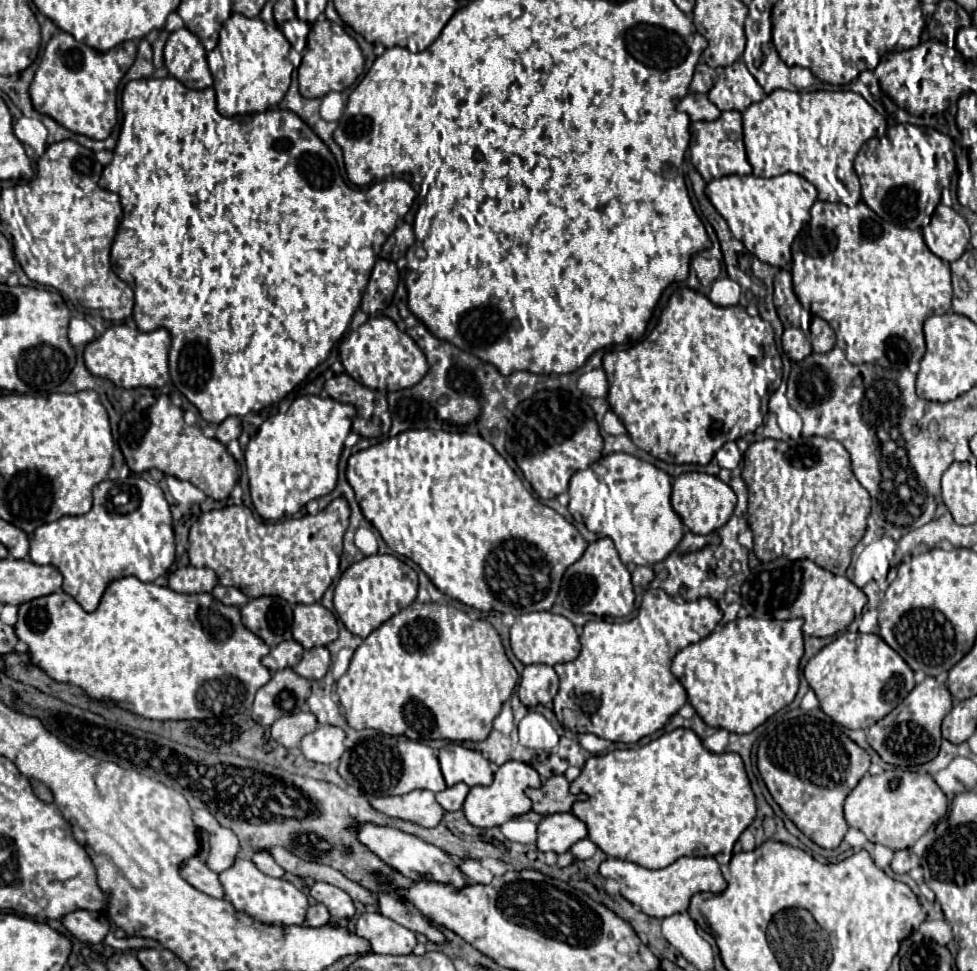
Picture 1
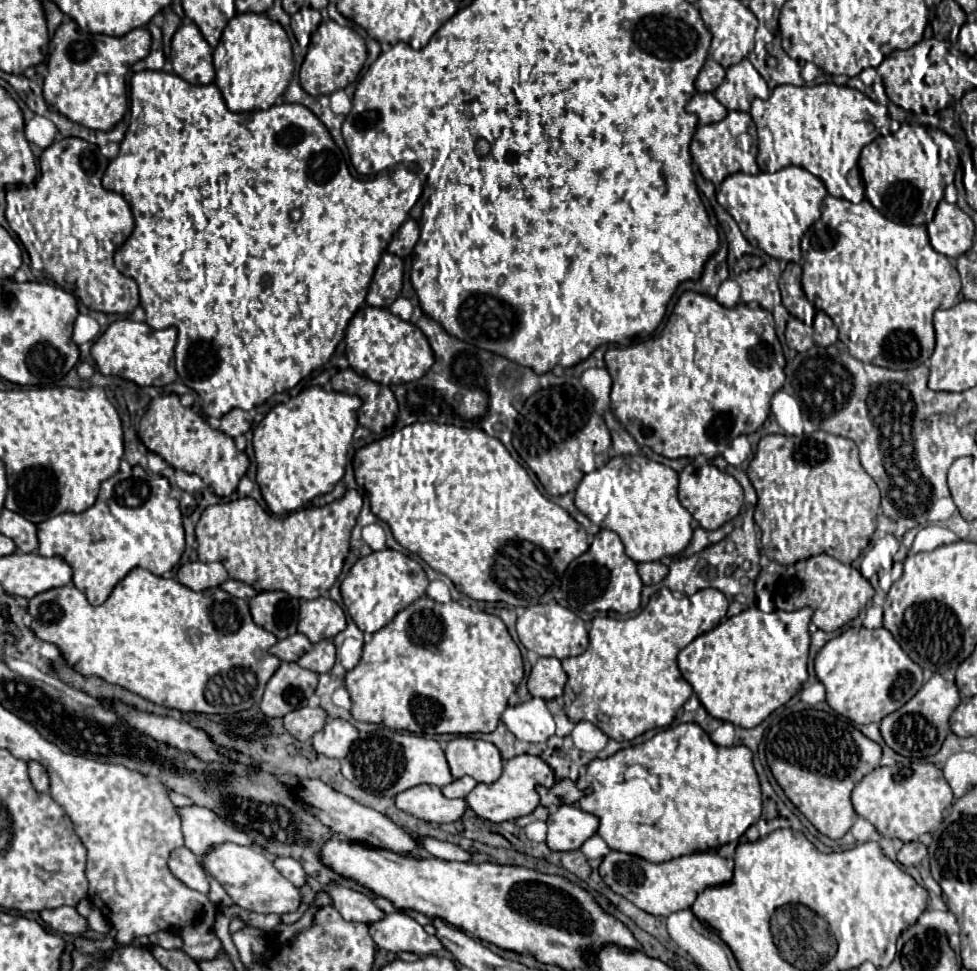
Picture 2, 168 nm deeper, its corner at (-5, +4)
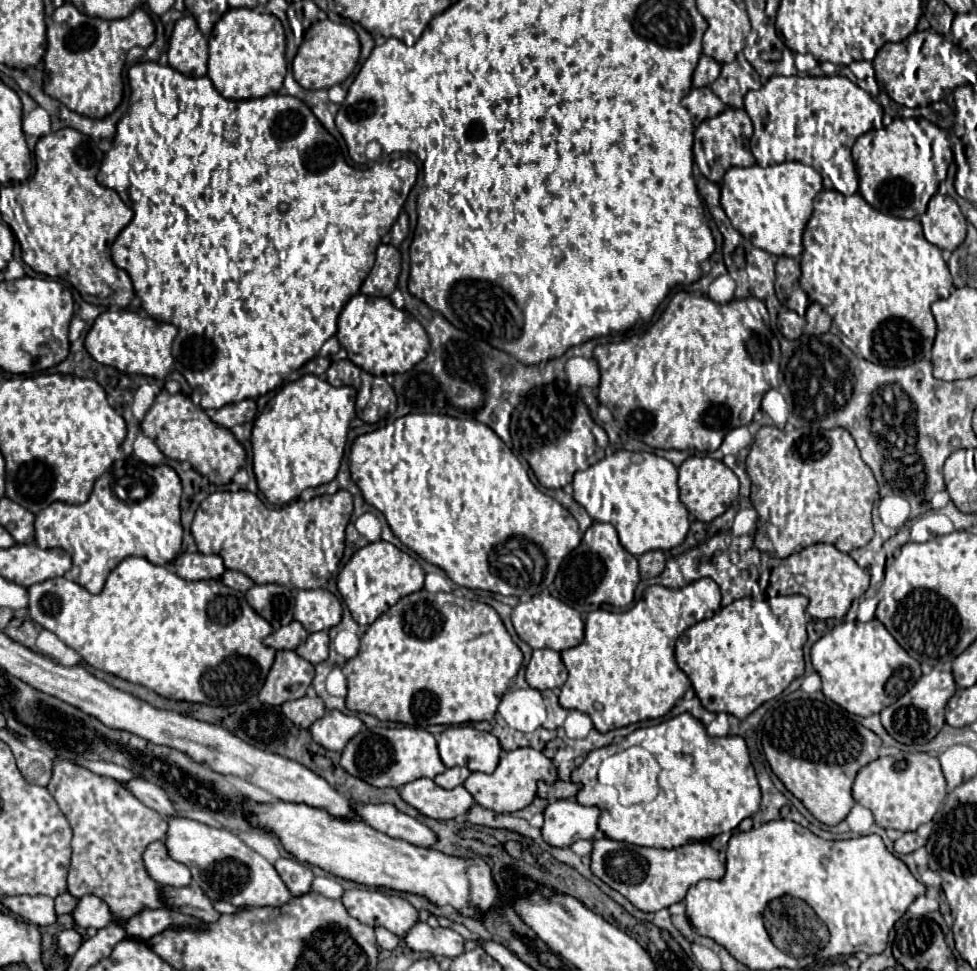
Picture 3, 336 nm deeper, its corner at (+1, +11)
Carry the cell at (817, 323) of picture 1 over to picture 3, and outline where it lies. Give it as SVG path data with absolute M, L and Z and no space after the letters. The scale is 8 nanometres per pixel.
M816 302L810 303L806 311L805 319L805 333L810 336L820 336L828 332L831 327L831 316Z

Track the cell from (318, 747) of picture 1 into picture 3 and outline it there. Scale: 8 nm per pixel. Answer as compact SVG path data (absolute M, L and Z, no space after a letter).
M329 710L311 726L311 736L317 744L327 750L341 752L345 744L363 728L363 722L357 716L347 716L339 710Z

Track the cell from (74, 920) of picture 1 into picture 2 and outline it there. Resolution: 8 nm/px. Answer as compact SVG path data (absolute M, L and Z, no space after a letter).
M57 907L57 909L45 909L41 911L43 921L51 925L57 933L69 933L69 935L85 935L89 931L87 919L77 911L77 907Z

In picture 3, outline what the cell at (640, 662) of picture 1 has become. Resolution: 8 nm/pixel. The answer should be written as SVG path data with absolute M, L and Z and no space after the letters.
M701 578L677 590L649 586L645 598L627 612L591 612L583 644L561 652L569 672L559 694L561 706L589 714L599 732L665 716L691 686L675 662L675 640L695 622L711 618L719 602L719 586L711 578Z

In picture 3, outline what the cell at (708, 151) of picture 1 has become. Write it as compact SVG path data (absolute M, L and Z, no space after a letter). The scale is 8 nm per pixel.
M727 108L723 114L703 120L699 124L699 128L695 130L695 164L699 166L701 174L707 180L713 180L715 184L719 184L723 180L723 174L733 168L733 166L753 166L755 158L751 154L749 142L751 142L751 134L753 134L753 124L751 118L747 116L745 110L735 110L735 108Z

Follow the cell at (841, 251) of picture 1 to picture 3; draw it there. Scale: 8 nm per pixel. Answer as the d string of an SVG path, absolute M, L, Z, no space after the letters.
M821 190L815 200L813 200L813 216L807 222L805 234L803 234L803 254L801 254L801 288L807 292L811 302L819 302L823 310L833 318L834 325L825 334L829 342L829 332L839 336L859 358L865 358L873 364L883 364L883 366L909 366L921 358L931 358L931 346L935 340L935 318L931 314L931 304L939 298L948 298L953 288L952 276L949 274L947 262L941 258L941 250L933 244L929 244L923 236L923 228L919 220L893 218L887 214L881 214L873 210L859 194L853 196L843 196L835 190Z

